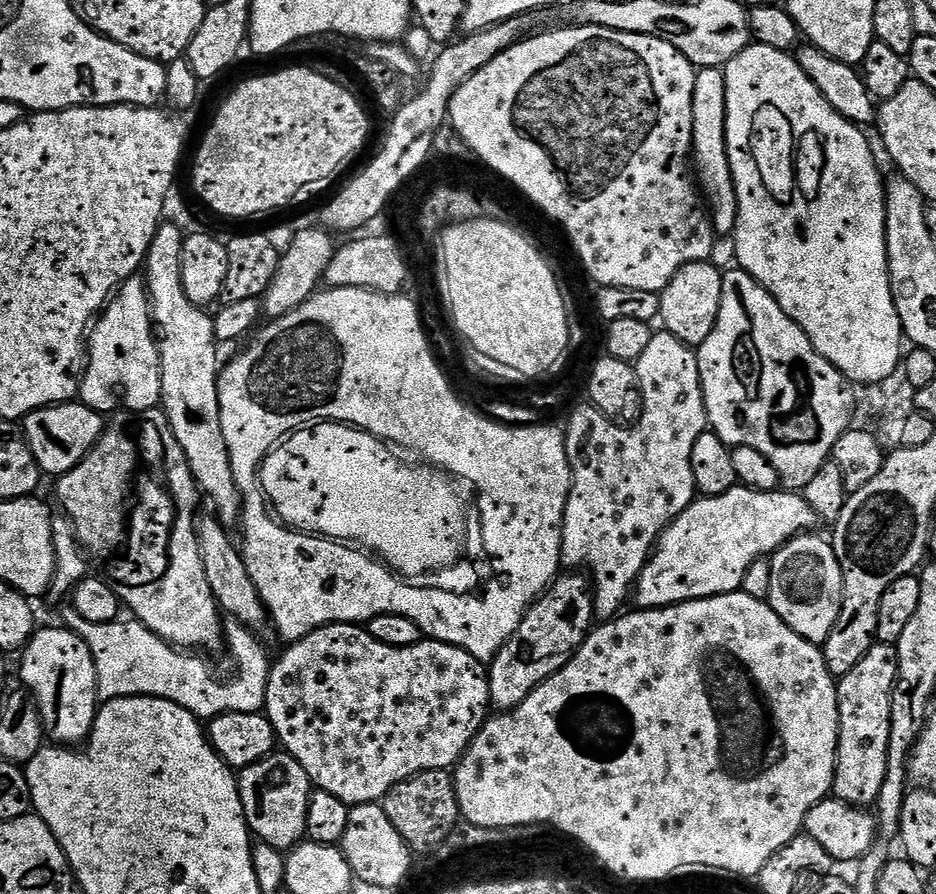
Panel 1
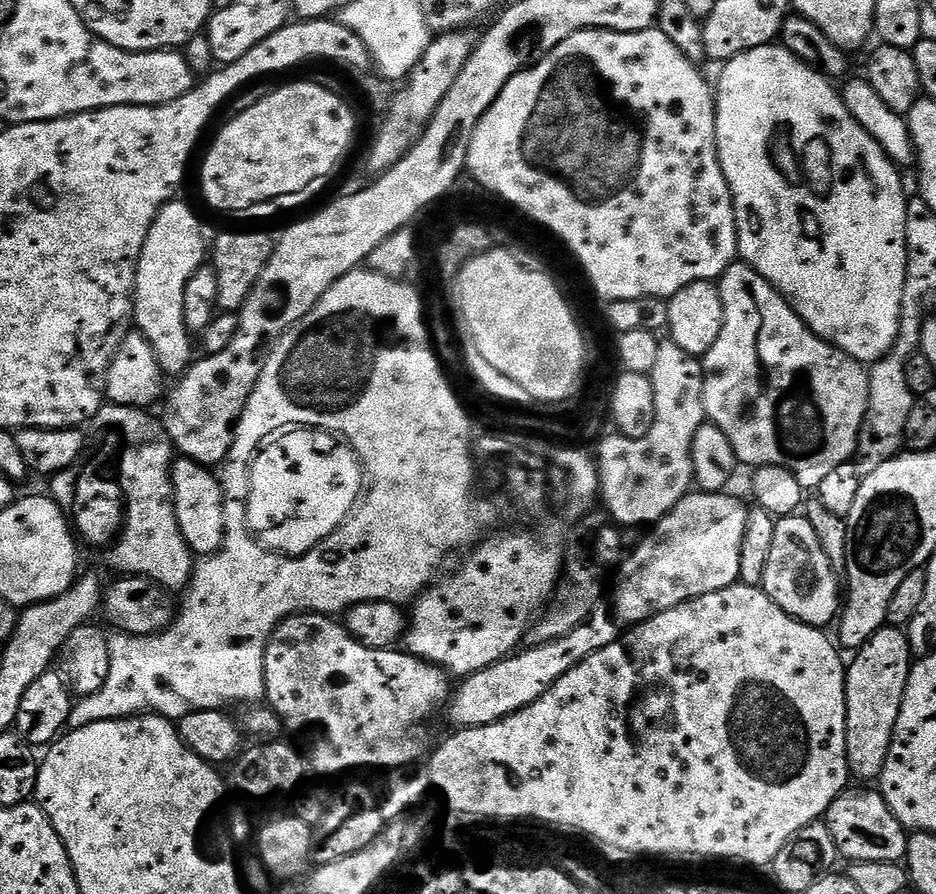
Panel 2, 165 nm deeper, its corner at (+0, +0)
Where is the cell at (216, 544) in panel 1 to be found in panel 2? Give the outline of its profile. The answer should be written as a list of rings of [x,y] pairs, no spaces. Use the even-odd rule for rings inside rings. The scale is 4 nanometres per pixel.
[[[188,457],[173,461],[170,478],[175,502],[175,516],[183,538],[191,551],[199,557],[219,552],[225,540],[225,504],[223,483],[211,473],[207,465],[198,464]]]

